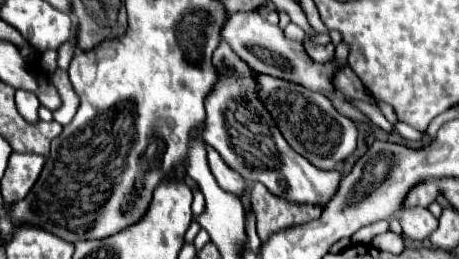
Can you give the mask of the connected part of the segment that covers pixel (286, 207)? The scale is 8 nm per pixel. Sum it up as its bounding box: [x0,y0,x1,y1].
[251,183,321,243]

